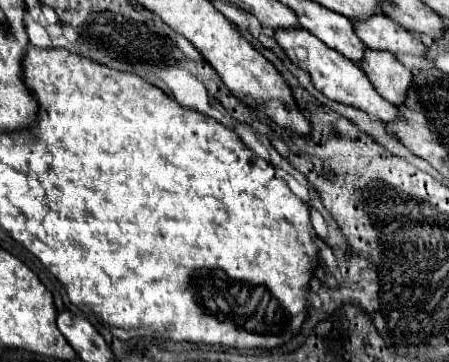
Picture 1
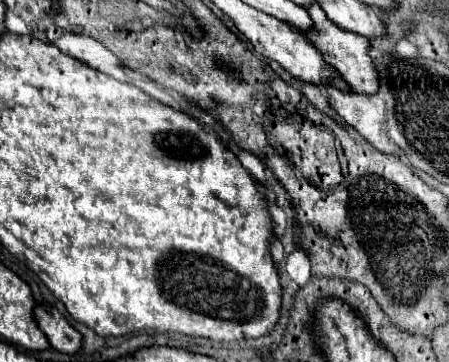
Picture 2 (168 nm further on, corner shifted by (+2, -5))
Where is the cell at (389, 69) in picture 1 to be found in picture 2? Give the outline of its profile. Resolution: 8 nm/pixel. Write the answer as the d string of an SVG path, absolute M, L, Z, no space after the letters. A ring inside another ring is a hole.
M316 2L304 6L304 10L312 18L312 28L310 30L302 30L302 34L306 36L306 40L312 42L312 46L322 54L322 58L326 60L326 64L330 64L330 66L334 66L338 70L338 74L342 76L342 80L350 88L354 86L354 90L362 90L364 94L374 94L374 90L378 90L378 74L374 70L372 58L368 56L370 40L364 38L364 36L360 36L360 34L354 34L354 32L338 28L334 22L330 22L326 18L324 10Z

